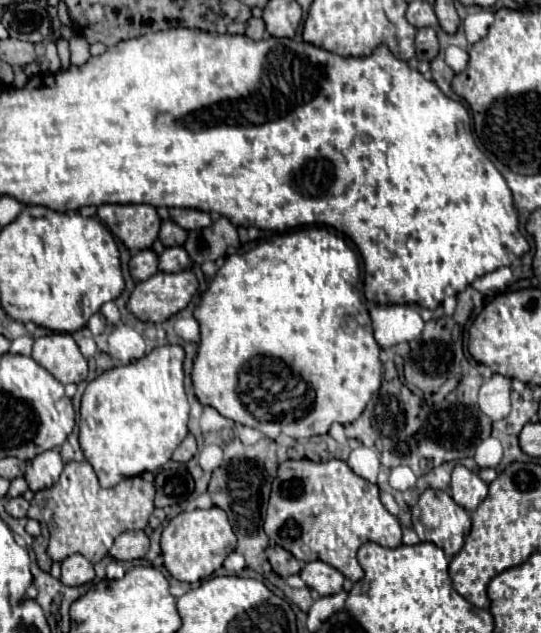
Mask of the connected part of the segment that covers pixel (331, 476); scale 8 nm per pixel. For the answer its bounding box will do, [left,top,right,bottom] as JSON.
[264,458,402,582]

